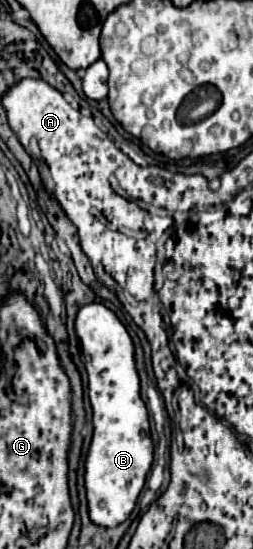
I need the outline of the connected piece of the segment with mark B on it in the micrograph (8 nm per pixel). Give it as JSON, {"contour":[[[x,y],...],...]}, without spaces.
{"contour":[[[86,304],[80,308],[76,316],[76,336],[82,342],[82,350],[90,354],[90,360],[84,362],[88,374],[88,396],[94,410],[94,436],[86,458],[86,496],[88,496],[88,510],[90,520],[98,526],[118,526],[122,524],[136,506],[138,494],[144,486],[146,474],[152,466],[154,458],[154,442],[150,438],[150,420],[148,410],[140,394],[140,378],[136,370],[134,358],[134,344],[124,328],[124,324],[116,318],[112,310],[102,304]]]}

